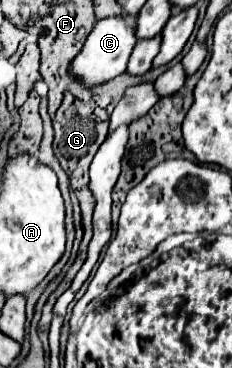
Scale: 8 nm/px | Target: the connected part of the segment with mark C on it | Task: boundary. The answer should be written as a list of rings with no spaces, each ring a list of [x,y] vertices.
[[[113,16],[113,18],[99,20],[93,26],[93,30],[89,32],[81,52],[71,60],[69,74],[85,88],[101,86],[101,84],[105,84],[125,72],[127,58],[129,58],[135,44],[137,44],[137,38],[135,38],[135,22],[133,20],[127,22],[125,16]]]

